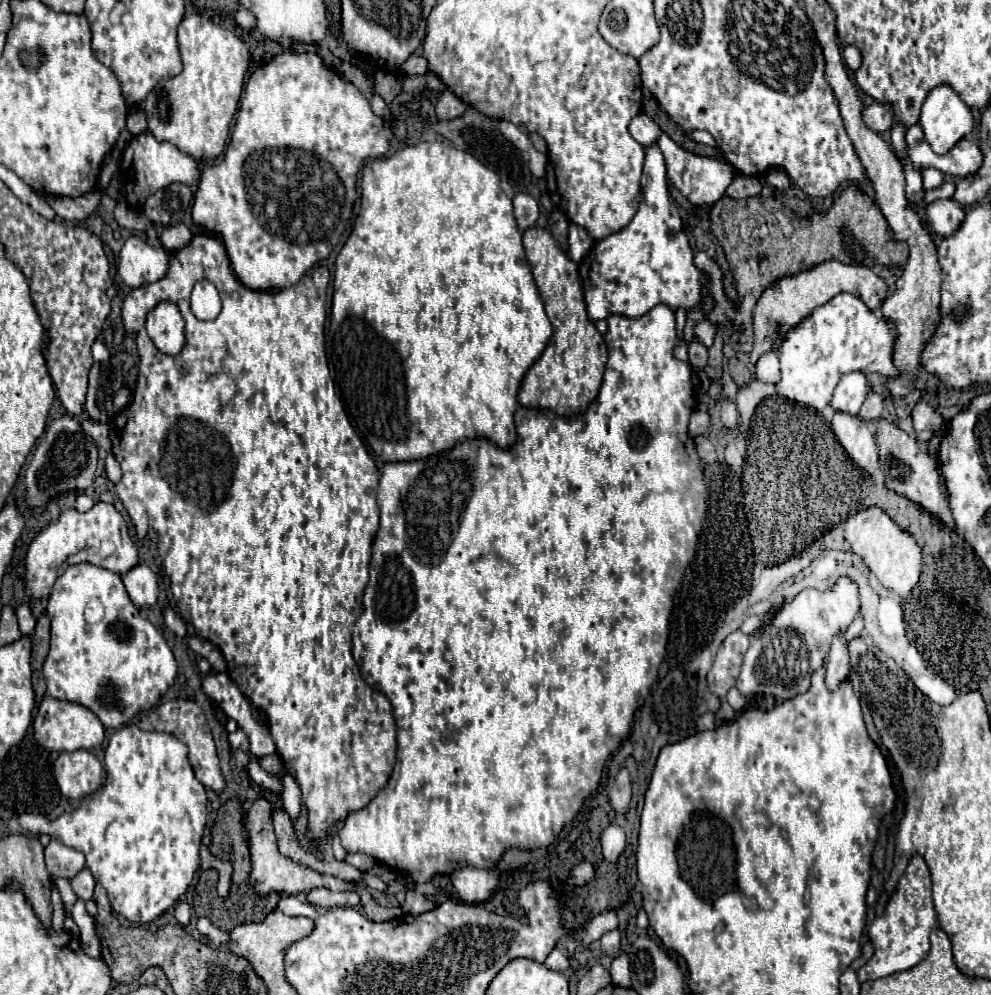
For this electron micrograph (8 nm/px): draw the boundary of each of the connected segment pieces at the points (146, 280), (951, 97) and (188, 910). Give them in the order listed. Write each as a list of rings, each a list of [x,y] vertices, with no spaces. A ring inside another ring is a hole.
[[[130,236],[120,252],[118,274],[124,284],[152,284],[160,280],[168,270],[168,254],[164,250],[152,248],[138,236]]]
[[[942,84],[928,94],[922,106],[920,126],[932,150],[936,154],[946,154],[956,142],[972,132],[974,118],[960,96],[948,84]]]
[[[185,901],[179,902],[173,908],[173,914],[182,926],[186,926],[191,921],[192,907]]]

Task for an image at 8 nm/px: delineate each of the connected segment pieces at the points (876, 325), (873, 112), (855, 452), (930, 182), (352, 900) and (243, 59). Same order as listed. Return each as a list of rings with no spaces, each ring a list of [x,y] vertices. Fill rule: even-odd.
[[[852,294],[834,296],[828,304],[816,308],[810,318],[790,330],[780,344],[780,380],[776,382],[778,396],[822,412],[830,404],[840,376],[852,370],[894,376],[894,336],[894,326],[876,312],[870,312],[860,298]]]
[[[874,102],[872,106],[864,108],[862,116],[864,116],[866,126],[874,132],[886,132],[886,130],[890,130],[890,126],[894,122],[894,114],[892,114],[890,106],[880,104],[880,102]]]
[[[836,412],[832,420],[832,430],[842,444],[842,448],[848,452],[848,456],[868,474],[878,474],[878,448],[874,442],[874,434],[866,426],[864,420],[848,416],[844,412]]]
[[[928,168],[928,170],[924,170],[922,172],[924,176],[922,176],[922,180],[924,180],[924,190],[936,190],[936,188],[940,188],[946,180],[944,180],[944,176],[936,170],[936,168]]]
[[[316,888],[308,892],[308,902],[316,908],[336,908],[336,906],[358,906],[358,894],[354,891],[332,892],[327,888]]]
[[[202,14],[184,16],[178,26],[178,38],[184,70],[156,84],[146,96],[146,102],[142,102],[148,130],[156,140],[170,142],[192,158],[214,160],[224,152],[228,140],[230,122],[238,110],[244,74],[250,64],[250,52],[233,31]]]

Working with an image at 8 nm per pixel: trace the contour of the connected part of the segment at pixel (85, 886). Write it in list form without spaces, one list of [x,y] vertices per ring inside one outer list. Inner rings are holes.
[[[84,868],[76,878],[72,878],[70,884],[72,884],[72,890],[78,894],[78,898],[92,900],[92,894],[94,894],[94,878],[88,872],[88,868]]]

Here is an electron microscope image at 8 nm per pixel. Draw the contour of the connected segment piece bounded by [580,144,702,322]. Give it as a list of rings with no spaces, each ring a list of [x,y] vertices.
[[[658,144],[646,148],[646,162],[642,174],[642,200],[632,222],[602,240],[598,240],[588,256],[580,262],[580,278],[584,286],[584,300],[588,318],[592,322],[610,318],[614,314],[626,318],[640,318],[656,304],[664,302],[672,310],[694,308],[700,304],[702,272],[692,264],[692,248],[686,234],[680,230],[682,220],[676,206],[670,202],[666,164]]]

